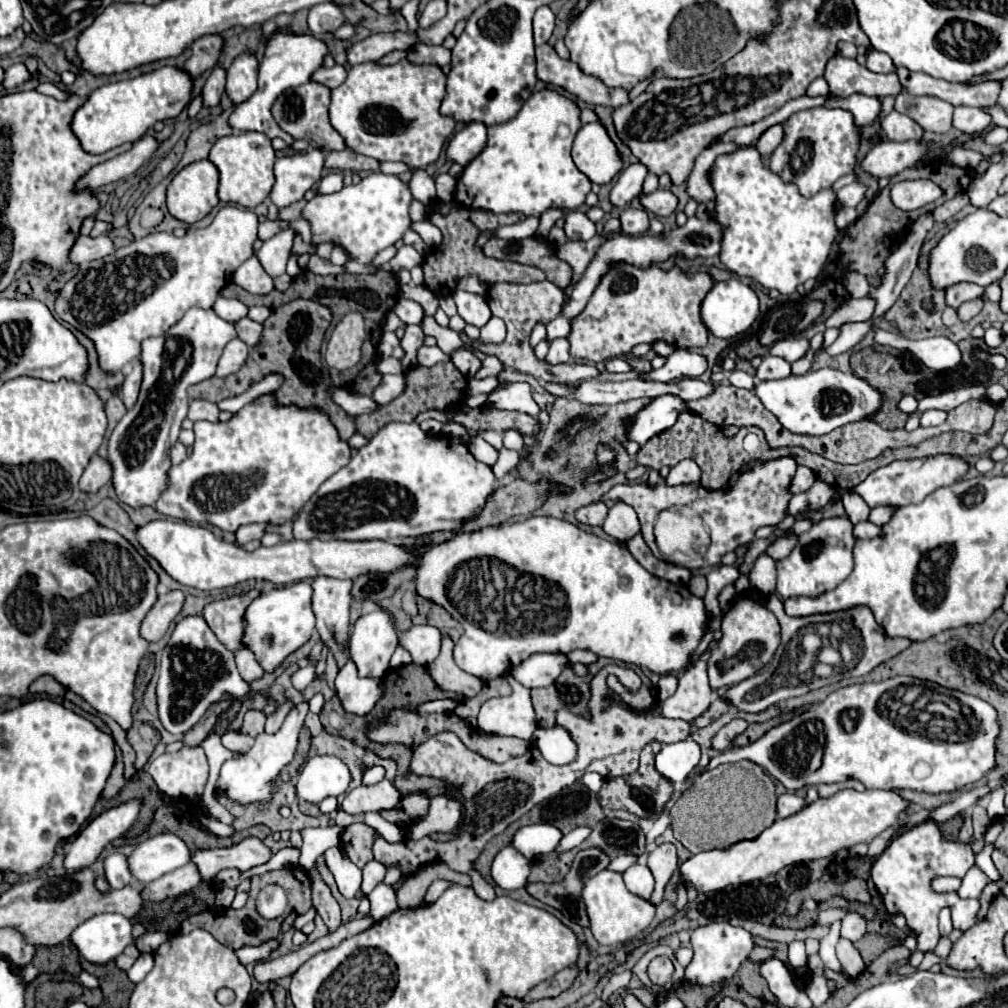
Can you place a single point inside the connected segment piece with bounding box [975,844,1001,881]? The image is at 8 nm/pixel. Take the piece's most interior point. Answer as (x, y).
(983, 860)

